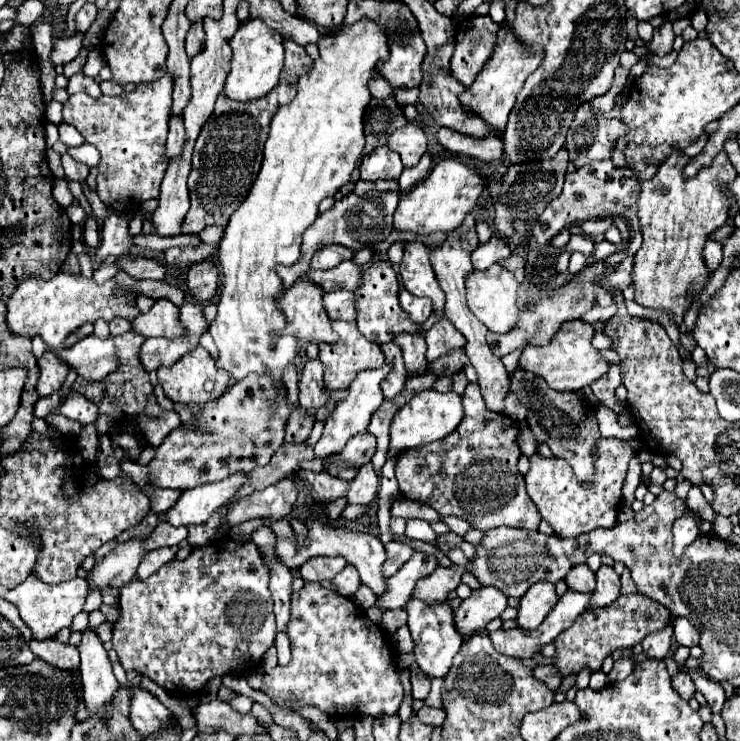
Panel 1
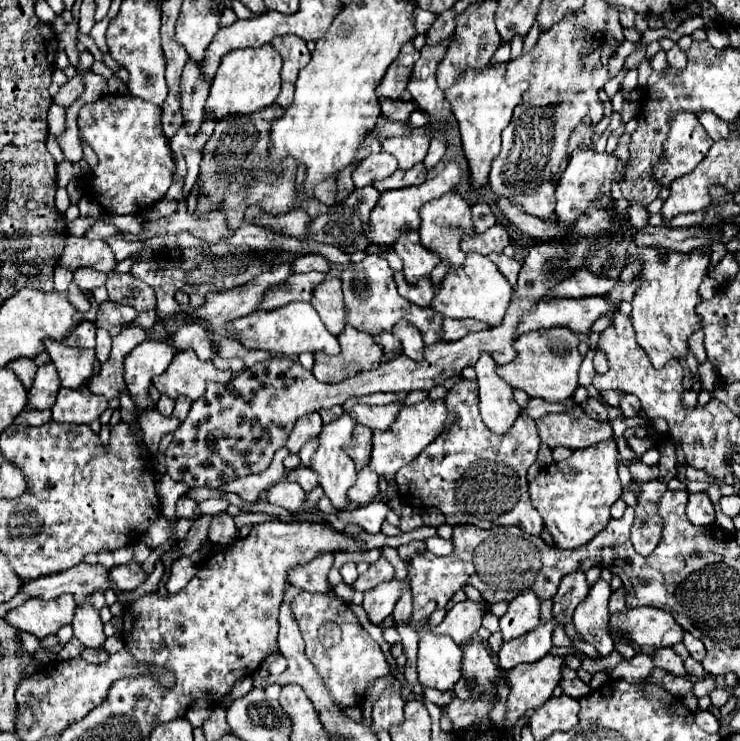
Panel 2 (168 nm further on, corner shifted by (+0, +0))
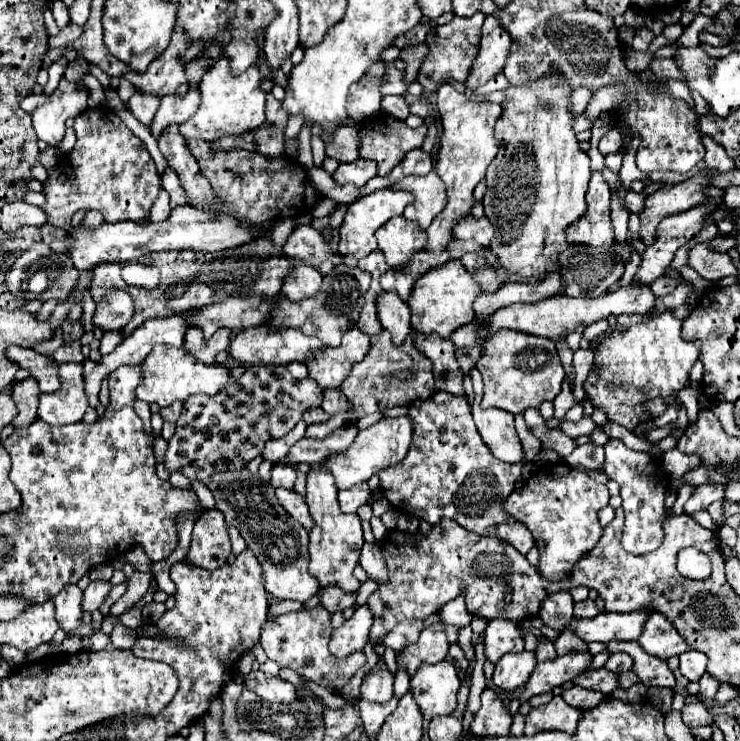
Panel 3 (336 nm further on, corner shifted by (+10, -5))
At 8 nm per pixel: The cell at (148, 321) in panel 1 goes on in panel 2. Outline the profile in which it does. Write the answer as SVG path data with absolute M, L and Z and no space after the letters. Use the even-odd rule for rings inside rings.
M184 323L184 325L176 325L174 333L172 333L172 341L176 345L176 349L184 351L184 349L194 349L196 355L204 361L210 361L214 357L212 351L212 343L206 337L206 329L198 323Z

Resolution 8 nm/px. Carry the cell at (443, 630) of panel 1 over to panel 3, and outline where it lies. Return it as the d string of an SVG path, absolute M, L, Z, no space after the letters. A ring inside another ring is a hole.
M450 662L426 664L412 676L410 688L426 724L436 716L448 716L458 704L460 680L456 666Z

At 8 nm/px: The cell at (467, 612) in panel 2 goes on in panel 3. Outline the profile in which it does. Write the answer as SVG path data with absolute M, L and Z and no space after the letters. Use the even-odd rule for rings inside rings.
M432 624L422 630L420 638L414 644L408 644L396 656L398 670L406 670L408 676L414 676L418 666L436 664L446 660L448 656L448 640L444 634L444 624Z

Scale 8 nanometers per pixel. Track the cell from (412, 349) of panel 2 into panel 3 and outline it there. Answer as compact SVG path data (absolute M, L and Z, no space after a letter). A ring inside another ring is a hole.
M384 290L378 298L378 320L392 334L394 344L402 344L410 334L410 308L396 292Z

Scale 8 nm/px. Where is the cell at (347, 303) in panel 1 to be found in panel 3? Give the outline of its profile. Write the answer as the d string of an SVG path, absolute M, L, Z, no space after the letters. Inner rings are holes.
M292 262L292 270L282 284L282 294L288 300L304 300L306 296L314 296L320 284L322 284L322 276L316 268L302 262Z

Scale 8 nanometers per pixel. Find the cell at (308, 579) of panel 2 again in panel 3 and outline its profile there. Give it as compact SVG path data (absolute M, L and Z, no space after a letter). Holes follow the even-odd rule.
M242 468L234 472L214 472L208 488L226 522L242 534L246 548L252 550L254 556L258 554L266 592L278 600L310 600L320 590L320 584L308 572L308 530L286 514L274 494L274 486L264 482L258 474L252 474L248 468Z

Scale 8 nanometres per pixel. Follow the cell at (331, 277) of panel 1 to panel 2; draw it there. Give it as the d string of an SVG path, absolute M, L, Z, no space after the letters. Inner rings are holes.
M318 271L294 273L292 279L288 279L288 283L284 283L284 287L280 287L280 291L272 291L272 295L268 295L268 299L264 299L264 307L260 307L260 309L282 307L284 303L292 303L292 301L310 301L316 285L320 285L324 281L324 277L326 277L326 273L318 273Z

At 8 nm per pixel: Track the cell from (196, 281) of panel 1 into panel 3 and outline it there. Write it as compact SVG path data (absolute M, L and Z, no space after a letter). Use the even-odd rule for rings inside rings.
M278 220L272 224L272 230L266 236L234 250L214 252L214 254L204 254L194 250L156 254L156 266L162 270L162 284L152 292L136 286L126 286L126 282L120 276L120 270L124 264L118 264L118 262L98 264L94 268L92 298L98 304L110 290L124 290L124 292L128 290L128 294L134 300L134 316L130 324L122 328L122 338L126 338L134 328L138 328L148 318L182 314L192 308L218 304L230 296L244 296L244 298L258 296L268 300L270 296L276 296L280 292L284 276L290 272L290 260L284 256L282 246L286 244L286 238L290 236L292 230L294 230L294 220Z

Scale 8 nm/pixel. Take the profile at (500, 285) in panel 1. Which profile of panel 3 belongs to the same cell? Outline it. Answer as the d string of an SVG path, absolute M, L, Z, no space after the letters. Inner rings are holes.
M450 260L444 266L432 268L416 280L408 298L408 306L412 310L412 330L418 334L438 334L440 338L448 338L460 326L474 322L472 302L478 294L478 284L472 274L464 270L460 260Z

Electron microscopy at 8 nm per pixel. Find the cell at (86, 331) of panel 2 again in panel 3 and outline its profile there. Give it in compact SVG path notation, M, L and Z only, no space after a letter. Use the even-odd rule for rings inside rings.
M74 342L74 344L62 344L56 352L54 352L54 360L58 364L64 364L64 362L84 362L84 354L80 350L80 342Z

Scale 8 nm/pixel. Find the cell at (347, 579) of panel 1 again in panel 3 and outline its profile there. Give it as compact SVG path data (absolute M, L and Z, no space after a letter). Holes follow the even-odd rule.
M310 470L306 484L306 502L310 508L310 516L314 520L314 528L310 530L310 564L308 572L320 582L322 588L338 586L344 592L356 592L360 588L358 578L354 578L352 570L358 564L360 548L364 544L360 518L356 514L342 514L338 508L338 490L334 486L334 478L326 470Z

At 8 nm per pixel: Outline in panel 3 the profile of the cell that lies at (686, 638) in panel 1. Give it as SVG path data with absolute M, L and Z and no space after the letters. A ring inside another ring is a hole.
M698 650L684 652L680 656L680 672L690 682L698 682L702 678L702 674L706 672L706 662L708 662L708 658L702 652L698 652Z

